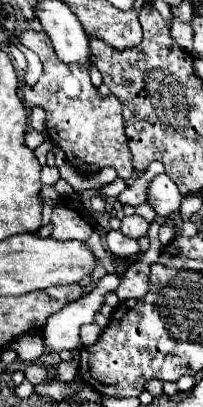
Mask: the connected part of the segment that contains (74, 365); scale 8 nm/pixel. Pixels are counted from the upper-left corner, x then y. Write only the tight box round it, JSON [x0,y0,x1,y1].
[57,348,79,382]

